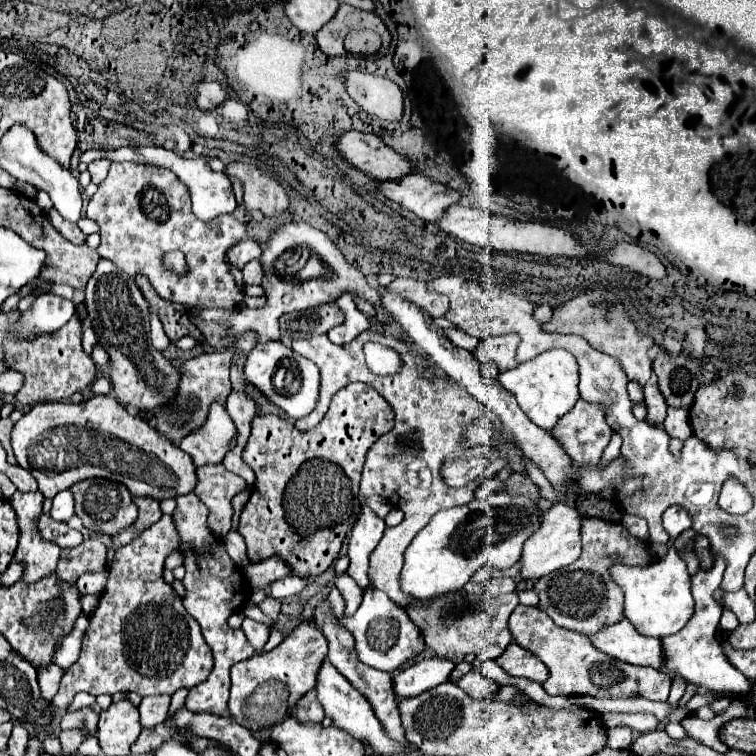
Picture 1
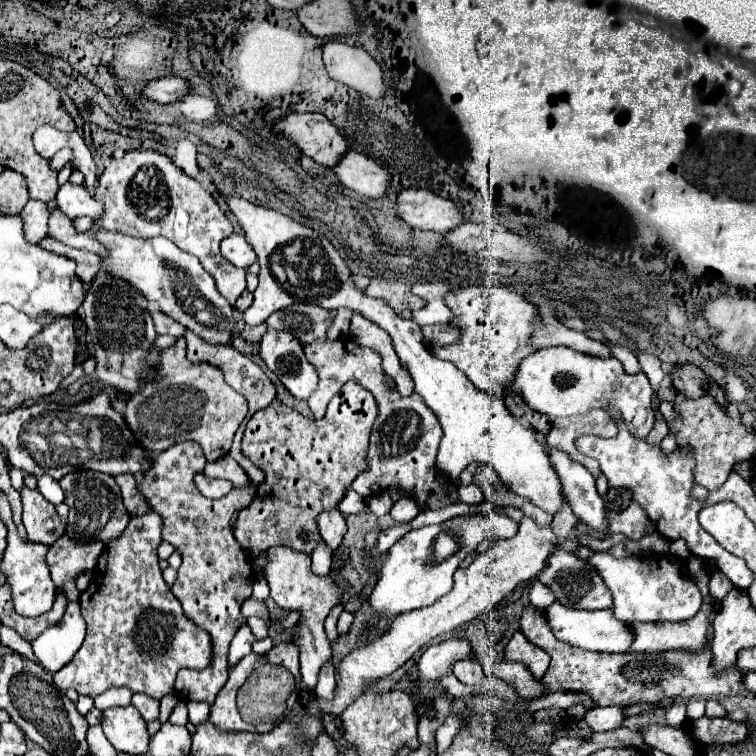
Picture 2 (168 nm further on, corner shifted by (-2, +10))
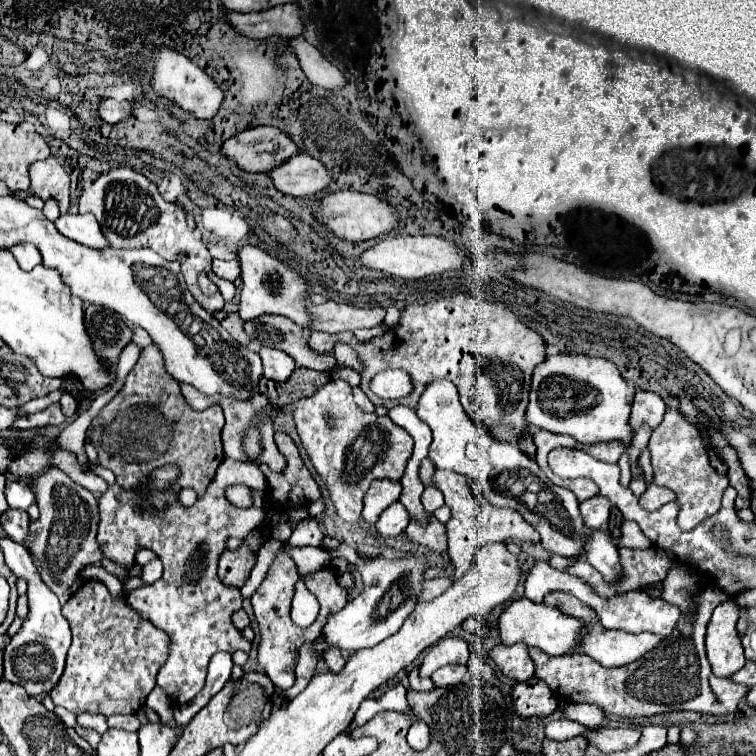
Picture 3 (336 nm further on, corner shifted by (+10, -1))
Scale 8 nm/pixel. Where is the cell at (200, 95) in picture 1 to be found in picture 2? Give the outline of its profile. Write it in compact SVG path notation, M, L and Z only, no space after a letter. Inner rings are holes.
M162 77L144 87L148 99L158 103L176 103L190 93L192 85L184 77Z

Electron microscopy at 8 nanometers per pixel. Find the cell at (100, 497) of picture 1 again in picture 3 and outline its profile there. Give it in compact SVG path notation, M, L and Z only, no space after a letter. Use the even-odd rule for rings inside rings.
M46 468L42 474L34 478L20 478L14 476L12 472L4 472L4 476L8 482L26 484L34 492L36 504L40 508L40 518L30 522L26 548L38 560L44 584L48 584L48 588L60 600L62 596L70 598L72 594L70 586L76 582L80 570L90 564L102 562L102 550L96 544L96 524L98 524L96 498L86 488L74 484L58 468Z

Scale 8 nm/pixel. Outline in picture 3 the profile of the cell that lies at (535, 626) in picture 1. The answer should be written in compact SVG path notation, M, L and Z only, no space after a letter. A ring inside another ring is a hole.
M676 564L662 584L662 598L668 604L676 604L682 616L672 636L666 636L654 650L646 652L632 664L604 668L582 652L574 652L574 656L548 656L546 652L529 648L530 658L535 664L535 676L546 682L556 698L564 702L598 704L604 712L622 716L652 716L670 710L694 710L702 714L734 712L748 688L744 684L714 676L704 650L706 624L714 608L728 602L730 594L718 586L700 588L696 572L684 564Z

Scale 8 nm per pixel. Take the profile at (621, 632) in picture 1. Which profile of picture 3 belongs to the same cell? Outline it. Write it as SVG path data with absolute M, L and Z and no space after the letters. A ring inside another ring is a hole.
M526 596L508 604L502 610L502 614L498 616L498 632L500 632L502 644L512 646L512 644L522 642L526 646L540 648L550 656L562 656L564 652L578 650L578 646L580 646L580 628L584 628L584 622L580 622L572 616L564 616L556 608L550 608L550 606L544 606L544 604L534 604Z

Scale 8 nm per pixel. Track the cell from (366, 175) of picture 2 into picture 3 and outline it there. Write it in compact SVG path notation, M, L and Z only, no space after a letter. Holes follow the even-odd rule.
M296 154L268 172L274 188L288 196L310 196L328 188L332 182L330 172L322 162L308 154Z

